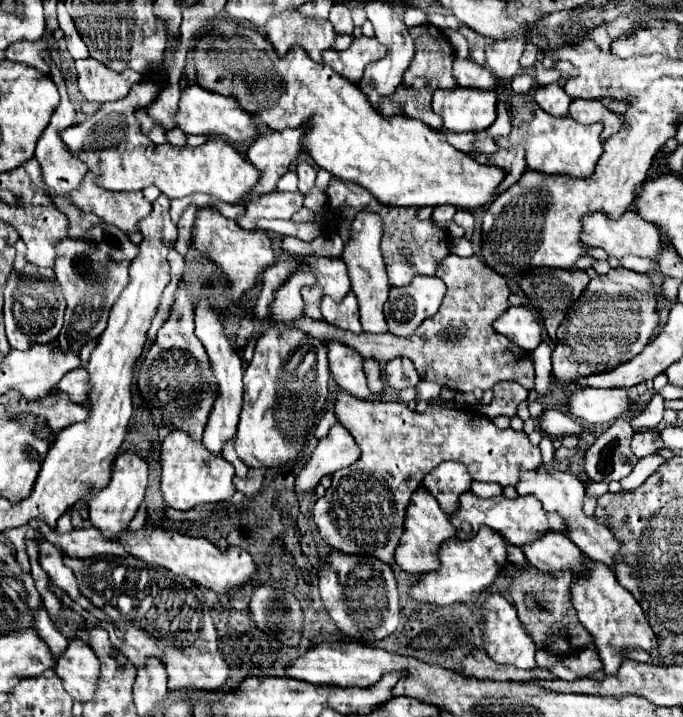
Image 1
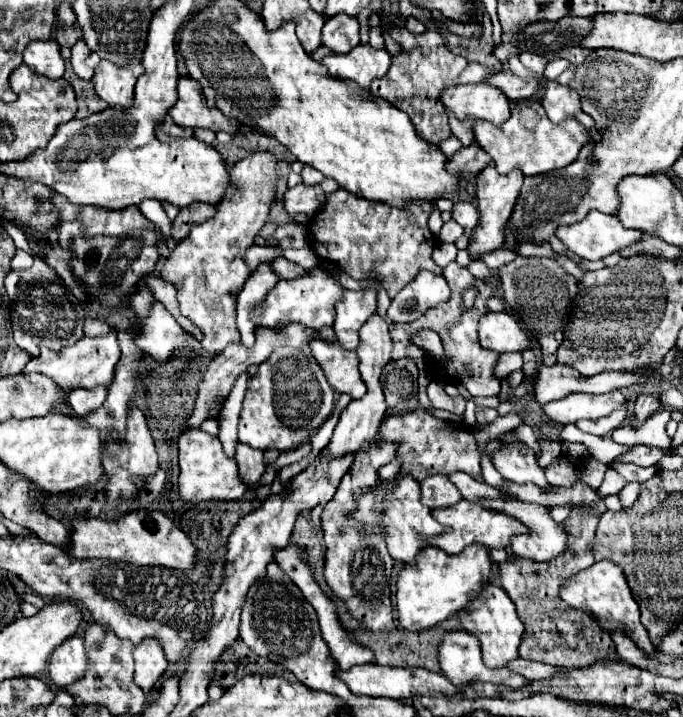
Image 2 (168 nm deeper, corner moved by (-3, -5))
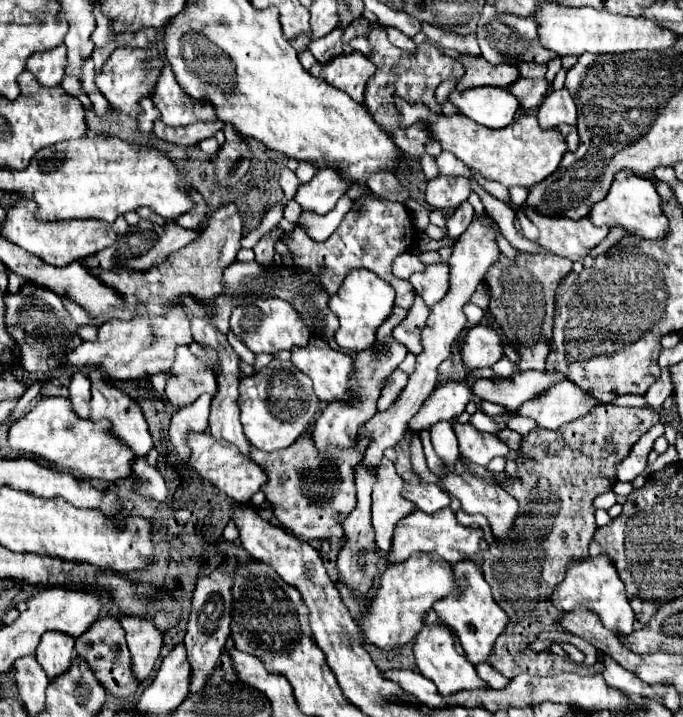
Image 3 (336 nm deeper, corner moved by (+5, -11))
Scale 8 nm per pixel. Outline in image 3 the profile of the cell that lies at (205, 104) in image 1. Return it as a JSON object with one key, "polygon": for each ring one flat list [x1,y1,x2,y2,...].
{"polygon":[[163,67,155,91,153,103,161,111,161,121,169,127,191,125,195,121,211,121,213,111,211,105,191,99,175,81,171,67]]}

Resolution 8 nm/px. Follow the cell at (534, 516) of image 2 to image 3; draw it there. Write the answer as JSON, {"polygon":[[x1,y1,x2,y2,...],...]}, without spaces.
{"polygon":[[457,461,457,465,453,469,449,469,447,465,443,465,443,483,449,495,457,497,461,501,461,507,465,513,473,515,473,513,481,513,487,517,489,527,493,531,493,537,497,541,503,541,507,535,511,535,511,523,515,523,515,515,519,515,519,503,503,489,499,487,499,483,489,483,485,479,479,479,475,475,471,475,461,461]]}

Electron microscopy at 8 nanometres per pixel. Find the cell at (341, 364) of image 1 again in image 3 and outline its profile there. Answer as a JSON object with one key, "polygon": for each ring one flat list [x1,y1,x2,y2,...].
{"polygon":[[311,337,305,347,291,349,293,365,311,377,315,393,321,401,331,403,335,399,351,397,349,375,353,371,353,357,331,349,323,339]]}

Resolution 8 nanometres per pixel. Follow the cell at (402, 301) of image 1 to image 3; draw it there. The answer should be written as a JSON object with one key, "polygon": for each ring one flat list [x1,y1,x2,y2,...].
{"polygon":[[427,265,425,271,413,273,409,277,411,285,421,295,421,299,425,301,427,307,433,307,435,303,439,303,445,297,447,289,449,289,447,279,449,279,449,267,447,265]]}

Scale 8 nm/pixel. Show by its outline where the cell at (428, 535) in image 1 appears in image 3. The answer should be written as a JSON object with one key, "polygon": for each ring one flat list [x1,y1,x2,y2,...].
{"polygon":[[381,461,375,473,377,483,373,487,373,529,377,547,387,553,391,551,395,525,399,519,411,515,415,505,403,499,403,479,397,475,395,465,385,465,385,461]]}

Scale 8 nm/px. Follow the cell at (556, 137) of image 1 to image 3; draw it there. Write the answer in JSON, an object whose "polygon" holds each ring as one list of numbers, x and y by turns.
{"polygon":[[395,99,395,105,403,115,403,127,425,121,431,127,433,137,441,143,445,151,451,151,465,165,477,169,485,179,499,181,505,187,533,187,535,183,551,175,567,153,567,143,563,143,563,135,559,135,557,127,543,131,533,113,523,113,509,127,487,129,467,119,465,115,433,115,423,103,407,103,403,99]]}

